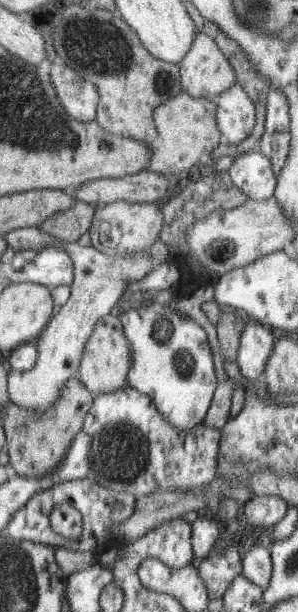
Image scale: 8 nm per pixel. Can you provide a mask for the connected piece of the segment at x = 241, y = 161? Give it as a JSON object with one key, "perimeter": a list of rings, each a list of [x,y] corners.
{"perimeter":[[[259,149],[237,157],[228,173],[250,200],[267,201],[274,197],[277,176],[270,160]]]}

